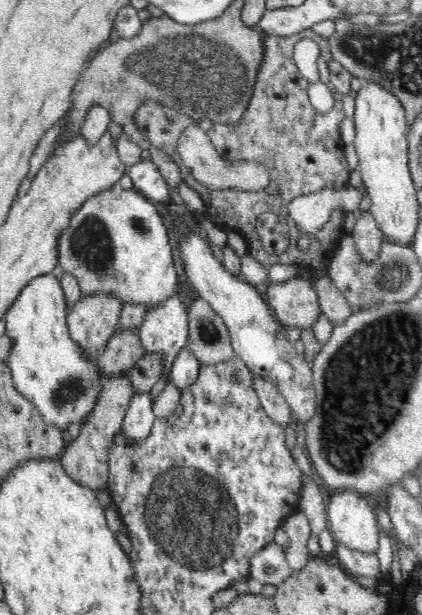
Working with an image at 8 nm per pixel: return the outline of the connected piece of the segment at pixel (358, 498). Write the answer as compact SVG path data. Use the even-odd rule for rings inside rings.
M335 488L325 509L326 529L336 543L369 553L377 549L377 522L364 494Z

